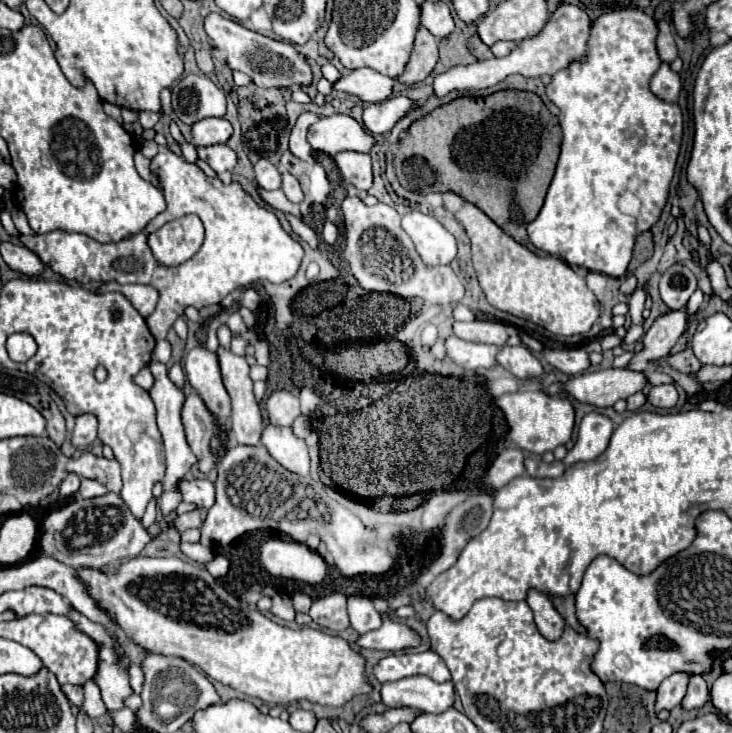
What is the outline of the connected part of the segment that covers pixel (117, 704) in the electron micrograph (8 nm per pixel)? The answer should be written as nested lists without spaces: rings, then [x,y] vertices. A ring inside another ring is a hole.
[[[112,646],[112,652],[104,656],[100,664],[102,666],[92,680],[98,684],[106,708],[110,712],[124,708],[124,700],[134,694],[130,688],[130,676],[128,676],[128,666],[130,666],[128,654],[122,654],[122,658],[114,656],[114,646]],[[112,658],[114,658],[114,670],[108,670],[108,664],[112,664]]]

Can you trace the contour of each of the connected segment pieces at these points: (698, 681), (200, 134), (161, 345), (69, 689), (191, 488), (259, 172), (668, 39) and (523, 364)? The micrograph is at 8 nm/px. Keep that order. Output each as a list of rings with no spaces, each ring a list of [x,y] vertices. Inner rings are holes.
[[[692,676],[682,706],[686,710],[692,710],[692,708],[702,708],[706,702],[708,702],[708,684],[704,676]]]
[[[204,118],[192,126],[194,146],[226,144],[232,136],[232,124],[226,118]]]
[[[158,340],[154,346],[154,354],[152,354],[152,362],[168,362],[170,360],[170,344],[166,340]]]
[[[66,684],[66,686],[62,686],[62,690],[66,692],[66,696],[68,696],[68,700],[74,704],[74,706],[82,706],[84,704],[84,690],[82,690],[82,686],[74,686],[74,684]]]
[[[178,480],[178,492],[182,492],[182,502],[202,508],[210,508],[214,504],[214,484],[210,480]]]
[[[258,160],[254,164],[254,174],[256,182],[266,190],[278,190],[282,186],[282,172],[268,160]]]
[[[664,18],[658,22],[658,40],[656,40],[656,46],[658,46],[658,54],[664,62],[674,62],[676,56],[678,56],[678,48],[676,48],[676,42],[674,42],[674,36],[672,36],[672,28],[670,28],[670,22]]]
[[[504,346],[500,348],[496,362],[502,364],[506,370],[510,370],[518,378],[526,376],[540,376],[542,364],[532,356],[532,352],[526,346]]]

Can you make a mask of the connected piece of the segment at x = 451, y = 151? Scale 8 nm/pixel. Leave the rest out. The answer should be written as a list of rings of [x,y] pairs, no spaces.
[[[502,90],[502,92],[494,92],[490,96],[478,96],[478,98],[472,98],[472,96],[460,96],[448,104],[442,104],[438,108],[434,108],[430,114],[422,116],[420,120],[412,122],[410,128],[406,130],[406,136],[400,140],[400,146],[398,146],[398,152],[394,156],[394,168],[396,168],[396,176],[400,180],[400,184],[412,192],[422,192],[422,194],[428,194],[428,192],[456,192],[458,196],[462,196],[464,200],[472,202],[474,206],[478,206],[488,218],[492,218],[506,234],[510,234],[516,242],[524,244],[526,248],[530,250],[536,250],[532,246],[532,242],[528,240],[526,236],[526,224],[530,224],[542,204],[544,204],[544,198],[546,198],[546,192],[548,192],[548,186],[554,178],[554,170],[556,170],[556,162],[558,162],[558,156],[560,156],[560,144],[562,144],[562,130],[560,130],[560,124],[558,124],[558,118],[550,114],[550,110],[544,106],[544,102],[540,100],[538,94],[534,92],[524,92],[524,90]]]

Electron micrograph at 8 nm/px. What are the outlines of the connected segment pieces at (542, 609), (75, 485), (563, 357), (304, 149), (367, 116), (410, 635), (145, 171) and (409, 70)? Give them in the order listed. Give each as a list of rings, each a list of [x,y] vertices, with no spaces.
[[[530,590],[526,602],[534,612],[534,622],[540,630],[540,634],[548,640],[558,640],[562,636],[566,624],[564,624],[564,618],[556,612],[552,600],[538,590]]]
[[[70,474],[64,478],[64,482],[60,484],[60,496],[62,498],[72,498],[78,494],[78,488],[80,488],[80,476],[76,474]]]
[[[568,348],[568,350],[544,350],[544,358],[560,372],[576,376],[590,368],[590,358],[584,348]]]
[[[302,114],[290,134],[290,152],[300,160],[310,160],[310,144],[306,142],[306,130],[312,122],[316,122],[316,114]]]
[[[394,96],[378,104],[370,104],[362,112],[364,126],[370,134],[384,134],[388,132],[402,116],[406,116],[412,110],[412,102],[404,96]]]
[[[390,618],[384,620],[384,624],[378,630],[362,634],[356,644],[360,648],[372,648],[372,650],[386,650],[386,652],[396,652],[402,648],[418,646],[418,636],[404,624],[392,622]]]
[[[138,150],[136,154],[134,154],[134,164],[136,164],[136,170],[138,170],[138,174],[144,178],[144,180],[148,180],[148,182],[154,182],[154,176],[150,174],[150,160]]]
[[[420,26],[418,32],[416,32],[414,52],[410,54],[410,60],[408,60],[406,70],[402,72],[400,80],[404,84],[420,82],[434,70],[436,62],[438,62],[438,42],[436,42],[436,36],[430,30]]]

